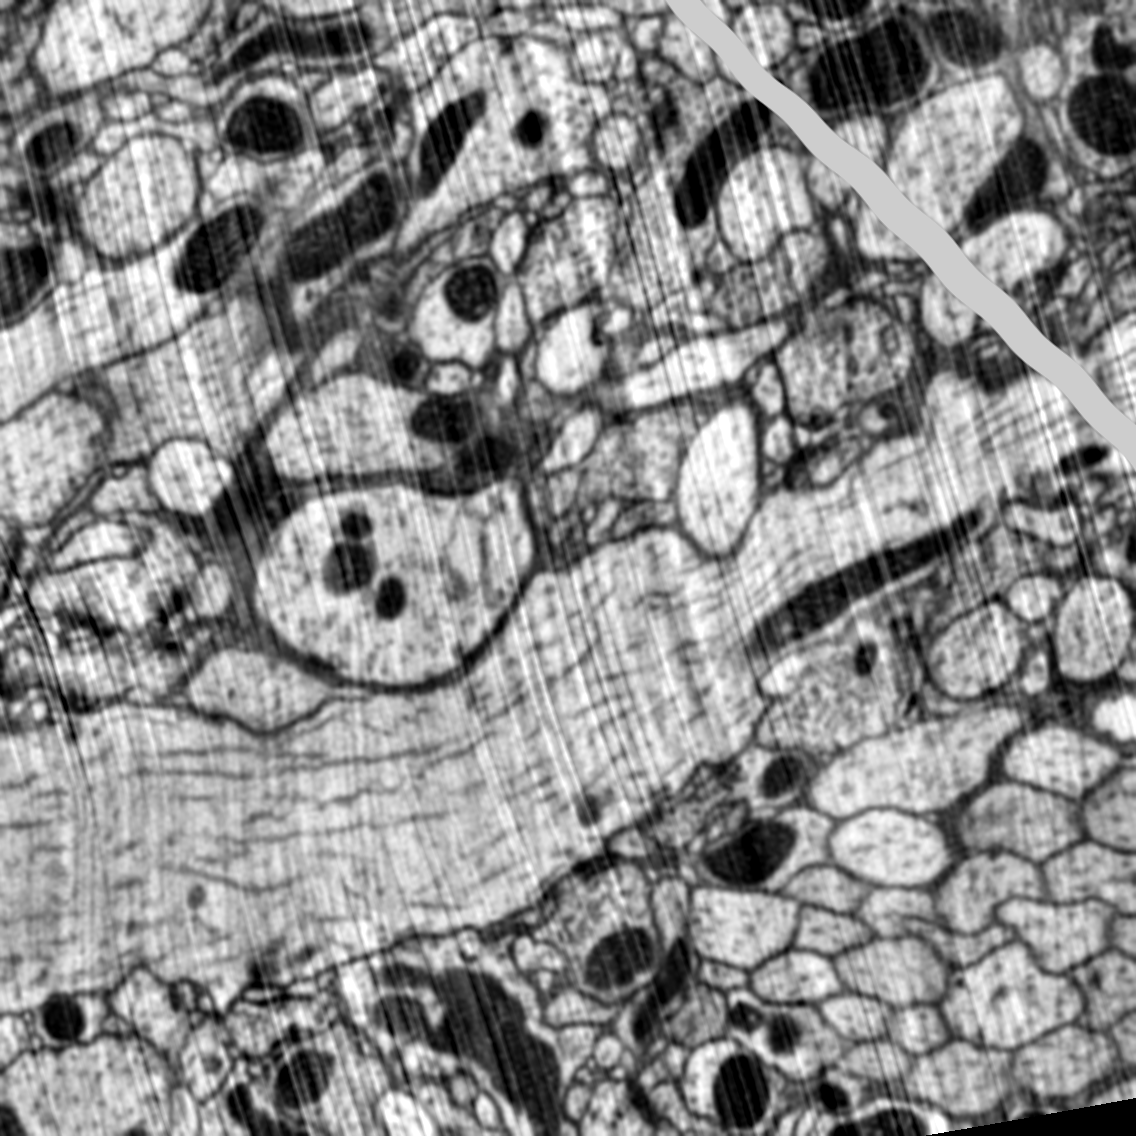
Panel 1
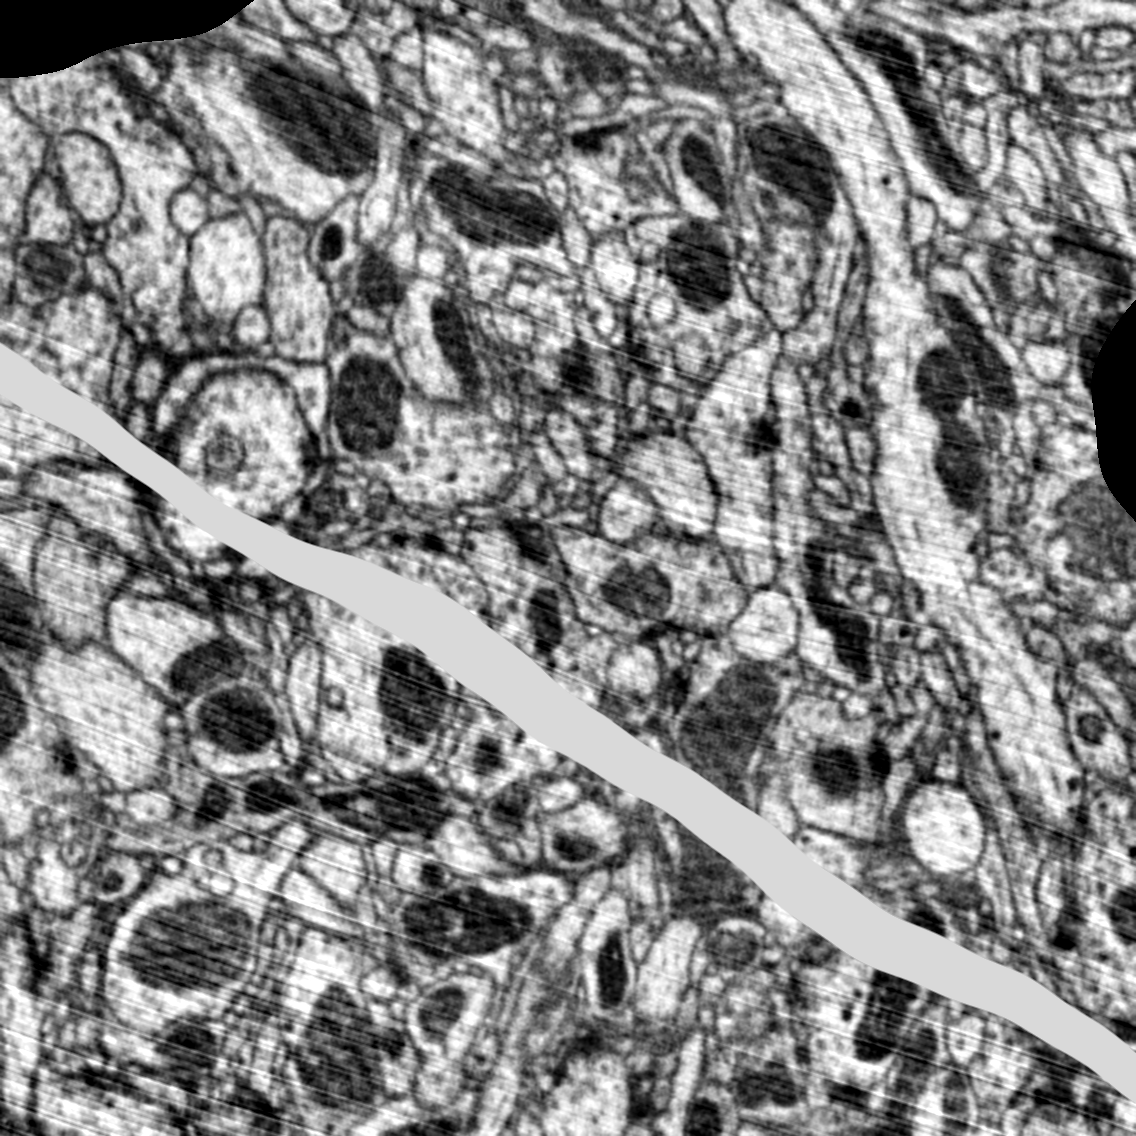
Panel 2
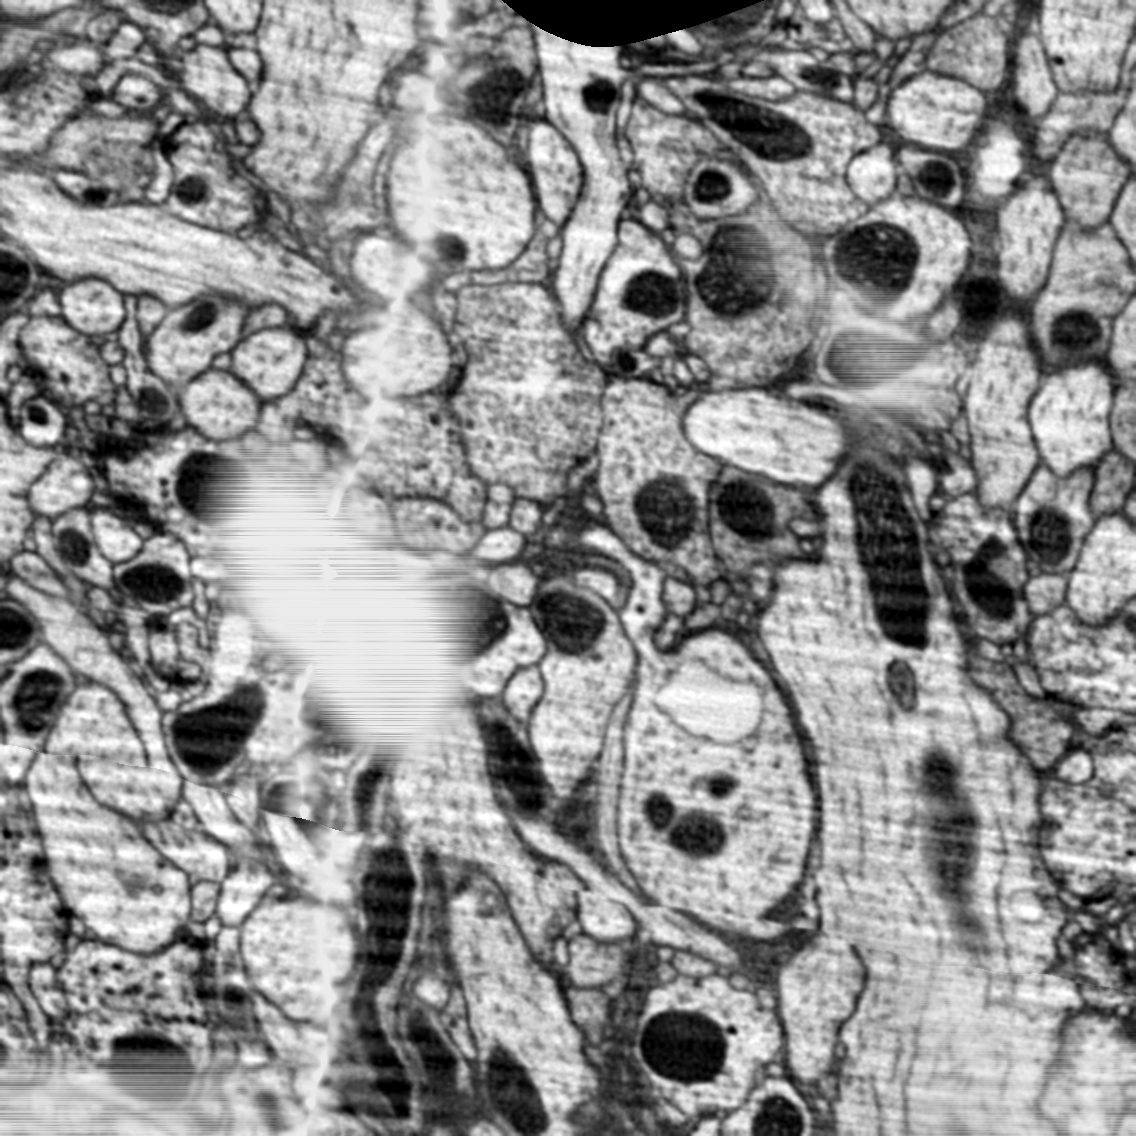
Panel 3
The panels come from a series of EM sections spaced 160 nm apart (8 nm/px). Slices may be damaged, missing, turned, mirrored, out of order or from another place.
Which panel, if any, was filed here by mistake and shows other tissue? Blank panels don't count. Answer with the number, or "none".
2

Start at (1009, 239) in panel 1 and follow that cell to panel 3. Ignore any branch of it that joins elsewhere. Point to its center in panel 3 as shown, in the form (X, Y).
(558, 174)

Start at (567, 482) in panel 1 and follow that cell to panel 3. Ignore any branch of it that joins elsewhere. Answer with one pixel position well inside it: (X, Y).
(680, 599)

